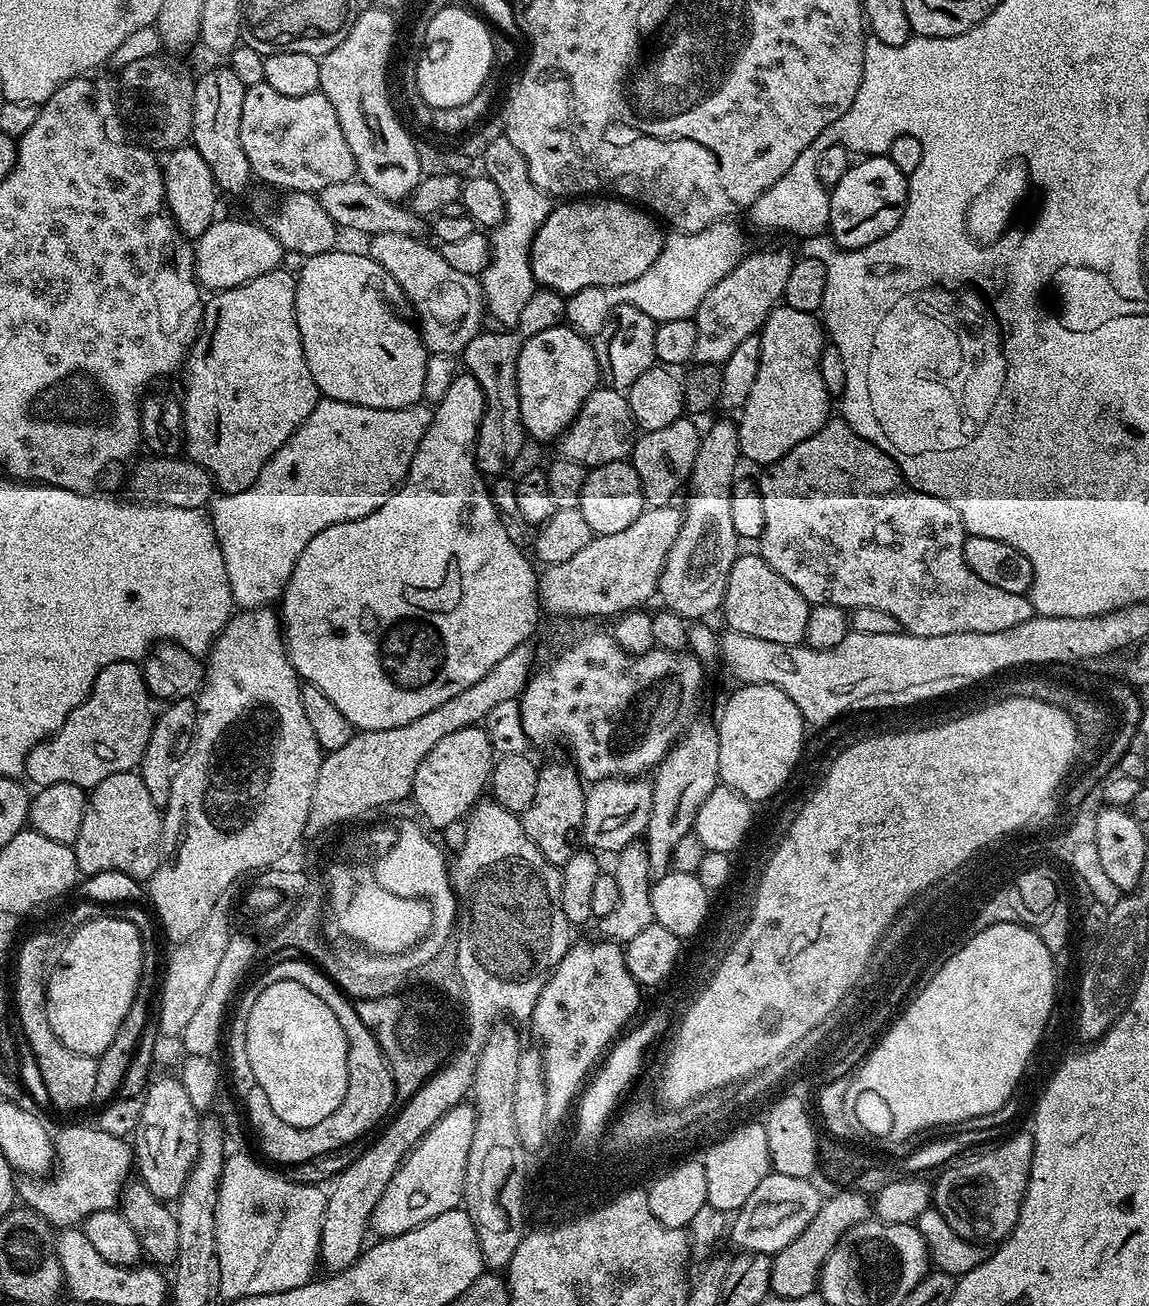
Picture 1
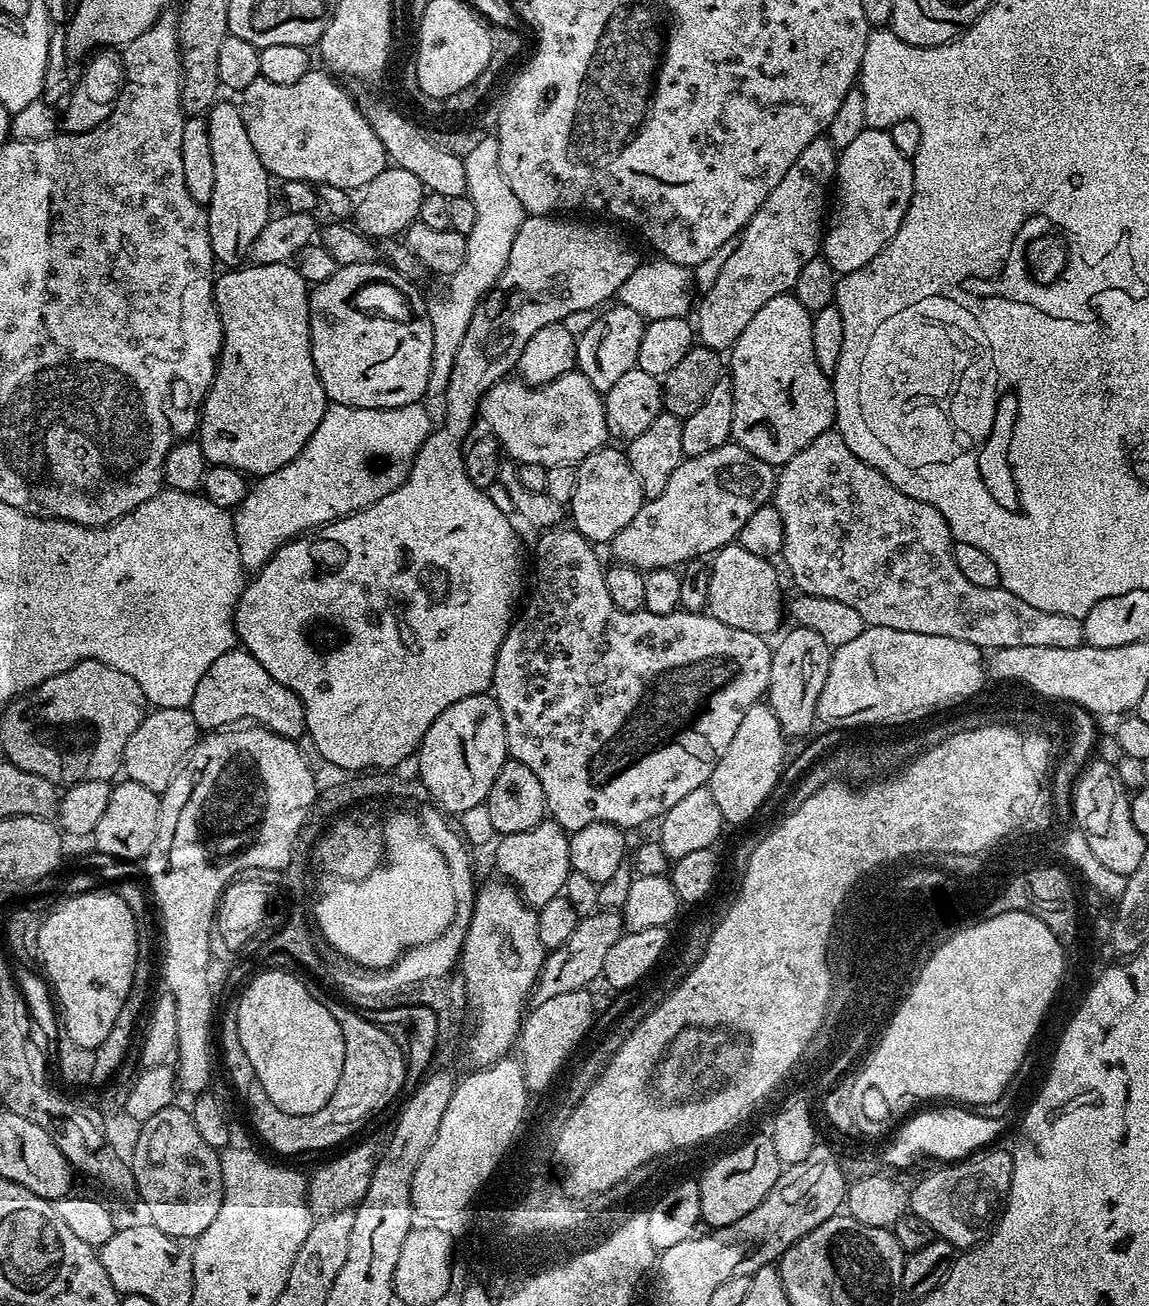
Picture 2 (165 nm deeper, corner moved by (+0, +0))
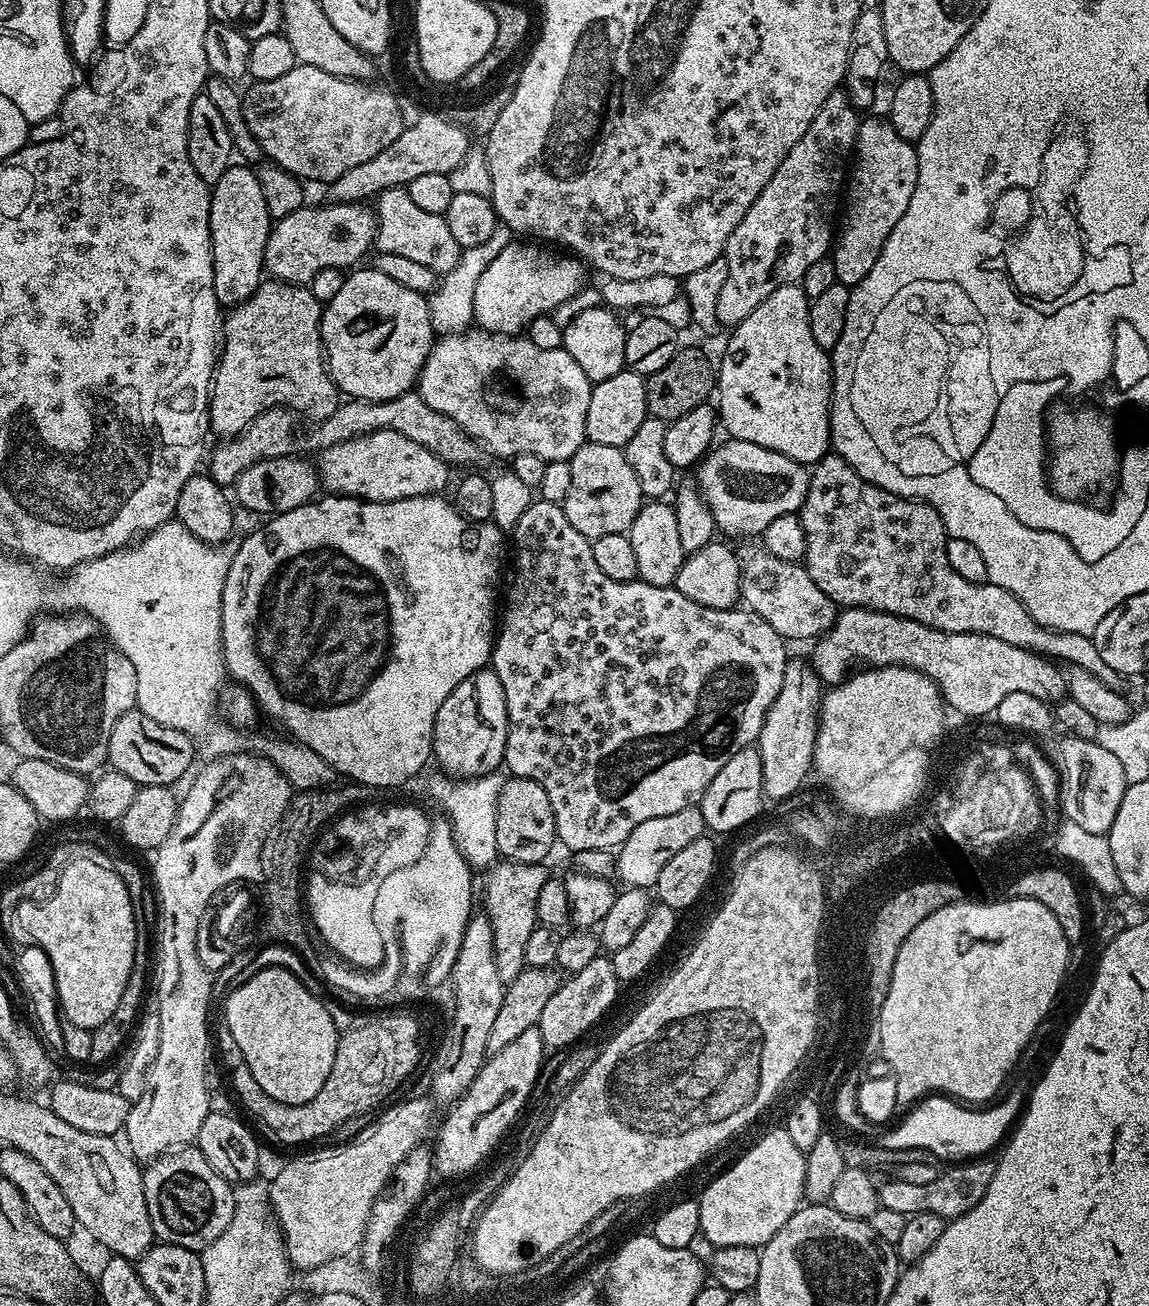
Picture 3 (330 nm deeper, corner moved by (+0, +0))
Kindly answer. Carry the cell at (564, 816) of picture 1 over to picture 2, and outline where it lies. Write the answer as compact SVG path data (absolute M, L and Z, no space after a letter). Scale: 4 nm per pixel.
M545 818L530 830L522 830L522 834L506 834L495 841L496 868L501 877L519 892L520 897L539 910L550 902L550 898L561 895L564 883L572 873L570 862L569 833L556 820Z

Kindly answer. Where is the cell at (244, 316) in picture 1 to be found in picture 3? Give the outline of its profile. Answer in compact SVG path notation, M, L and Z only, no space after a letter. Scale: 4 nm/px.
M268 278L260 283L258 290L254 290L254 294L250 294L250 298L246 298L246 302L236 305L235 308L227 313L226 319L222 324L222 347L218 352L218 363L212 378L212 387L208 397L208 423L211 431L213 433L217 432L217 437L237 436L242 430L246 430L246 426L250 426L250 422L254 422L254 418L258 418L258 414L262 414L271 408L287 406L301 417L309 416L309 421L315 422L322 418L330 418L330 414L334 414L334 410L342 402L341 393L338 391L336 383L332 381L331 374L328 373L324 344L320 341L322 304L321 301L316 301L316 296L311 292L312 290L311 287L303 284L285 284L282 280Z

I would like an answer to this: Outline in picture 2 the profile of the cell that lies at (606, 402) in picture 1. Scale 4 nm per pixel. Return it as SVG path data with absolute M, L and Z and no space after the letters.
M579 370L543 386L526 384L519 378L499 380L485 393L479 415L488 423L487 431L500 443L503 455L517 465L542 464L547 469L556 464L575 466L610 440L604 397Z

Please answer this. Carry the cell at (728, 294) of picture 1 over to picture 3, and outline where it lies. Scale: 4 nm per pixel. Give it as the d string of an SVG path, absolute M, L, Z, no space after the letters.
M847 91L832 92L822 102L822 110L814 114L806 134L794 142L794 150L774 170L774 178L754 198L746 218L734 226L734 234L730 234L724 247L729 277L718 297L720 326L741 324L778 286L797 283L809 266L829 255L834 244L834 221L846 184L844 159L853 155L861 119L861 113L848 101Z

